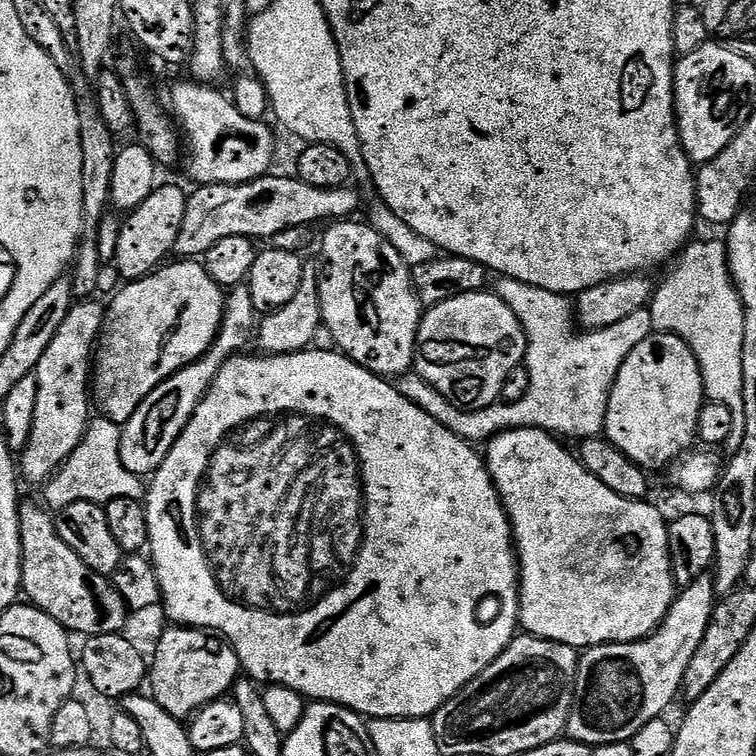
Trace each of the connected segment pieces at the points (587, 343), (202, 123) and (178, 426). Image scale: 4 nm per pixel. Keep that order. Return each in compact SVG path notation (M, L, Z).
M509 276L499 277L495 284L496 296L514 310L526 334L528 349L523 367L530 374L530 390L513 404L497 402L490 407L462 410L438 394L430 382L417 379L416 405L471 444L484 444L500 432L522 427L534 427L577 440L599 437L604 430L608 399L618 378L618 370L622 370L622 362L630 358L630 350L634 350L638 342L654 331L651 311L643 308L630 314L630 318L622 318L622 322L614 322L614 326L578 331L574 323L574 304L569 297L518 282Z
M185 78L172 88L170 108L186 141L188 176L197 180L197 185L245 184L273 171L275 134L260 121L262 119L240 112L235 103L227 95L224 97L216 86Z
M247 286L233 288L227 293L224 306L224 320L220 323L220 332L211 348L200 359L185 368L180 368L169 380L163 380L152 393L134 410L130 419L122 425L120 434L120 453L122 466L130 470L130 474L141 478L151 477L162 466L166 454L178 442L182 430L190 422L196 407L208 393L218 370L230 357L243 353L248 339L253 339L254 329L258 324L258 313L250 298Z

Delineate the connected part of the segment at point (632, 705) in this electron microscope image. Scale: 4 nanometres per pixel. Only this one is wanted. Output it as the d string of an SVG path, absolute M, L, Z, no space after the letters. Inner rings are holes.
M700 576L689 588L683 589L677 595L668 619L648 639L635 640L629 644L599 644L587 649L580 657L580 668L576 672L576 694L579 699L568 719L567 739L589 746L622 744L631 742L634 734L638 734L638 730L642 730L646 722L661 719L665 715L664 711L671 706L672 699L681 695L686 666L690 666L694 650L698 650L702 634L706 634L706 626L710 626L717 599L713 577Z

